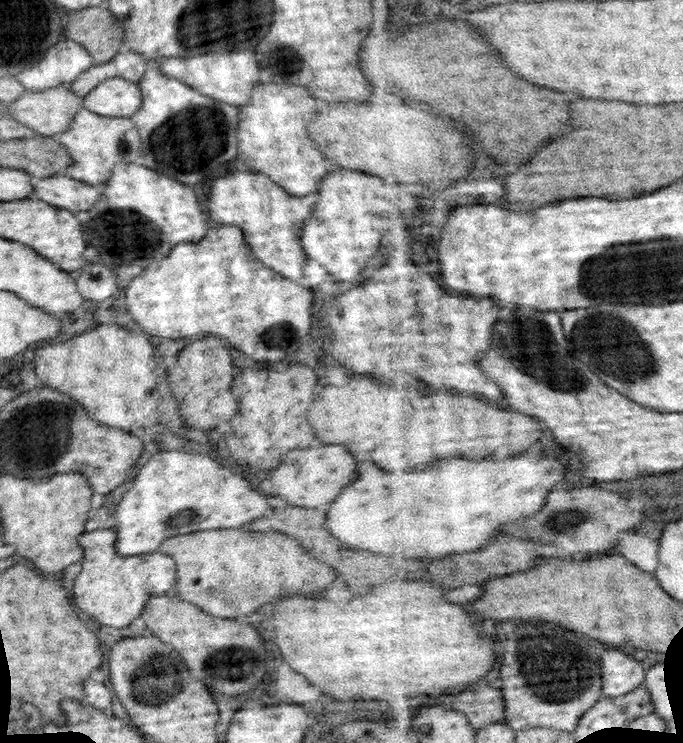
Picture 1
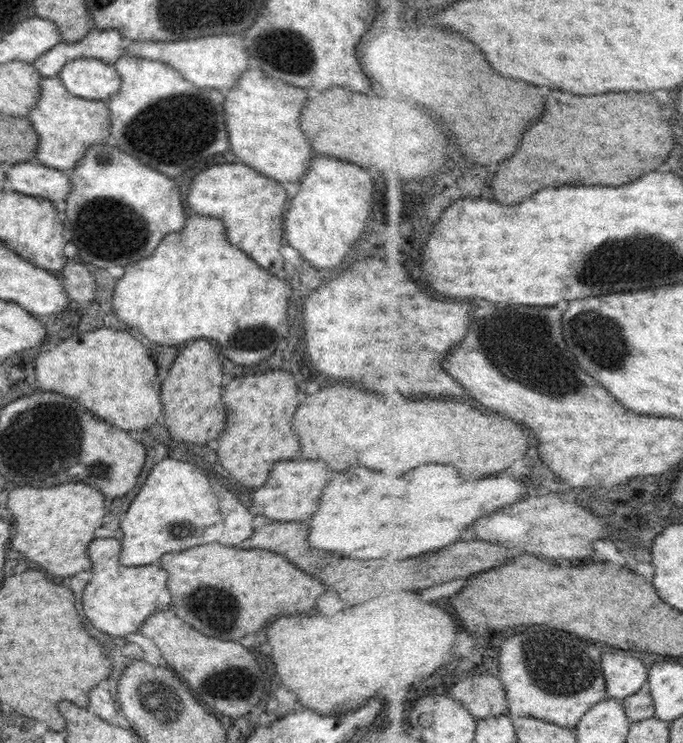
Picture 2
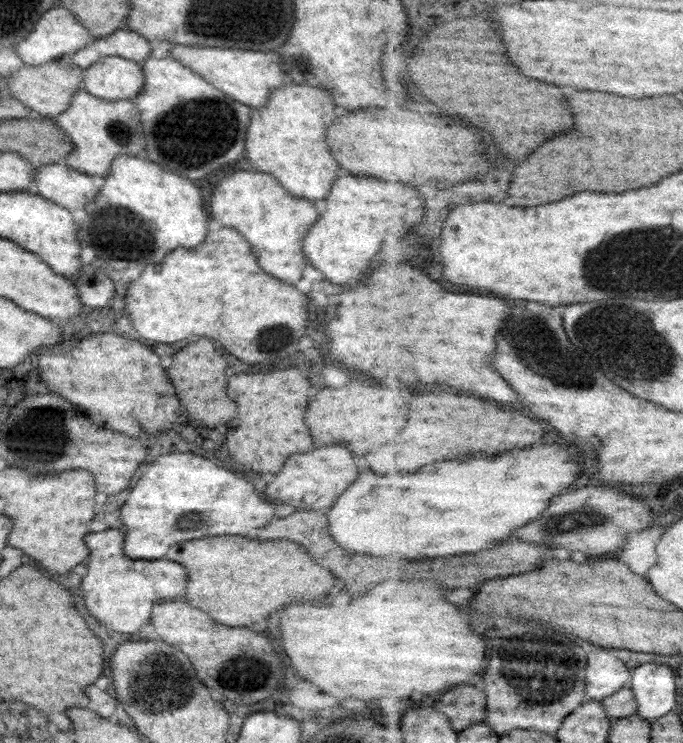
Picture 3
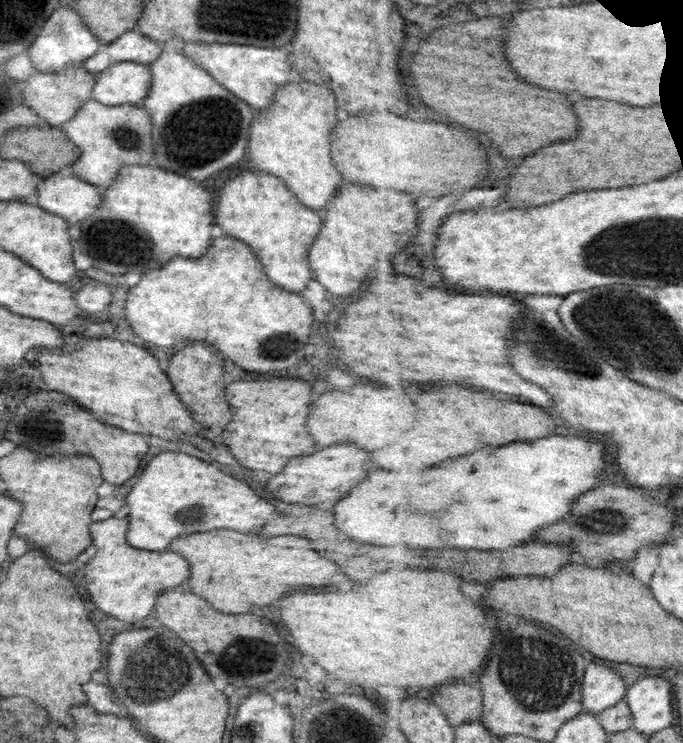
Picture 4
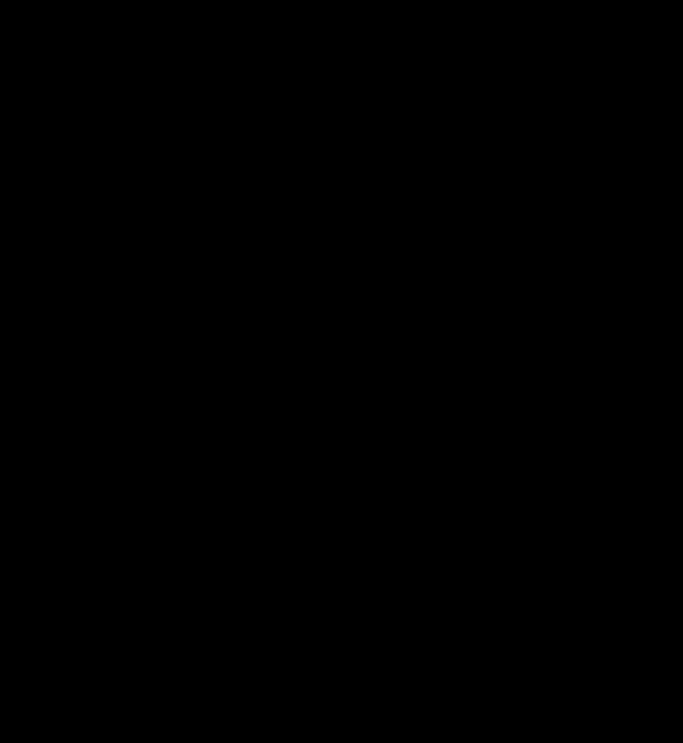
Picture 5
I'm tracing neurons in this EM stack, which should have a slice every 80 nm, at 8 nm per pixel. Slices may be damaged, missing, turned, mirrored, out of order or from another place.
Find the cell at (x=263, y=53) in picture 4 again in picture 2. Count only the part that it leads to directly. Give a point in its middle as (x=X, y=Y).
(x=218, y=62)

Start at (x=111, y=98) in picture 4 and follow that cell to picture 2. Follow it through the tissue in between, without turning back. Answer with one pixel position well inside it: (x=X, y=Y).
(x=87, y=78)

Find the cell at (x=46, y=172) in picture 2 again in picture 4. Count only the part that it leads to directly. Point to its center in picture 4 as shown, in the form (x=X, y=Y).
(x=72, y=200)

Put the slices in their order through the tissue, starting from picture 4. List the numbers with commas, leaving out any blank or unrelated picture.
4, 3, 1, 2

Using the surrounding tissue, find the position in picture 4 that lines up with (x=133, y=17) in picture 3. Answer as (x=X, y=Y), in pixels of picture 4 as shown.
(x=135, y=18)

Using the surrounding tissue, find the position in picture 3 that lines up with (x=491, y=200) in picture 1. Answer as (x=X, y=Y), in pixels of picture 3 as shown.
(x=489, y=196)

